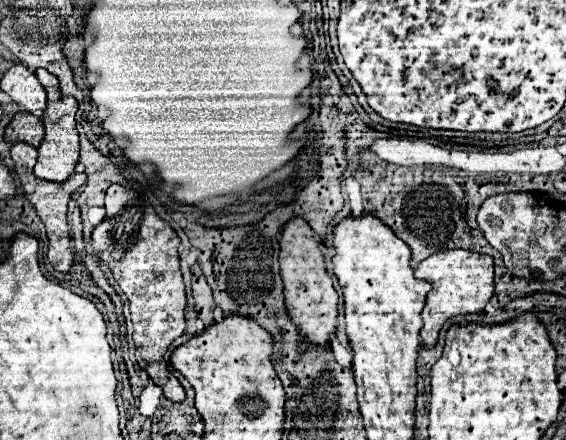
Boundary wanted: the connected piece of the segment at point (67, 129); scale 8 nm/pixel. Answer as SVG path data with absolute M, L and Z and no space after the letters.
M39 68L37 78L41 82L41 86L47 92L47 108L43 112L43 126L45 126L45 138L39 146L39 158L35 164L35 176L49 180L49 182L65 182L77 166L79 160L79 134L77 134L77 126L75 126L75 112L77 112L77 100L73 96L65 96L59 90L59 80L57 76L53 76L51 72Z

